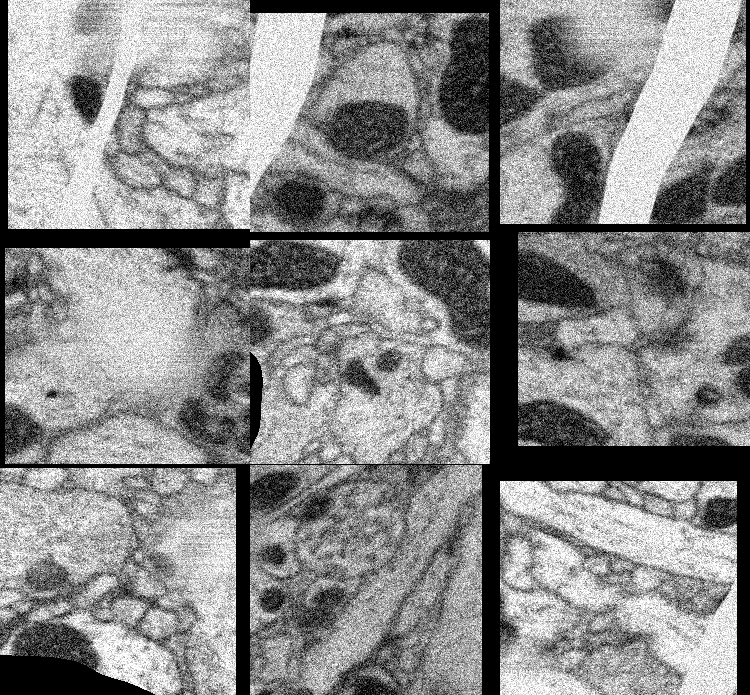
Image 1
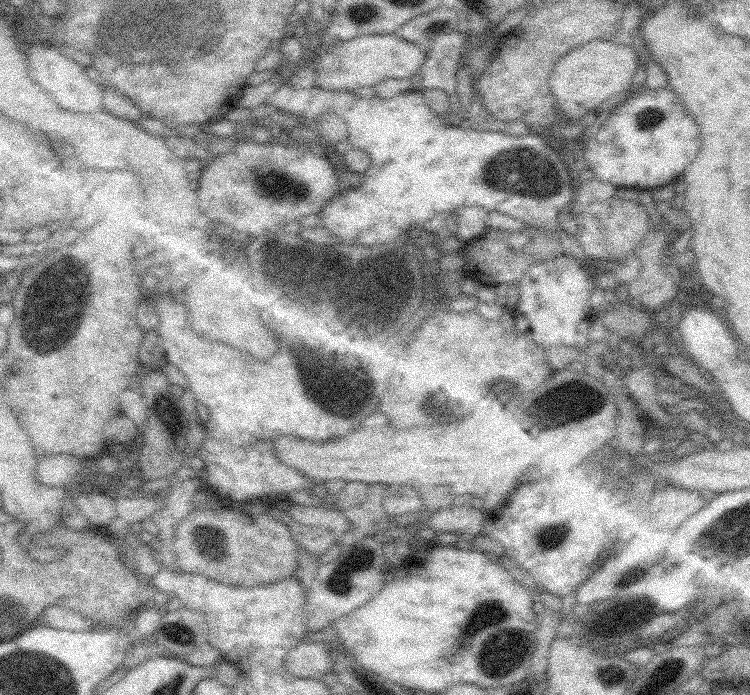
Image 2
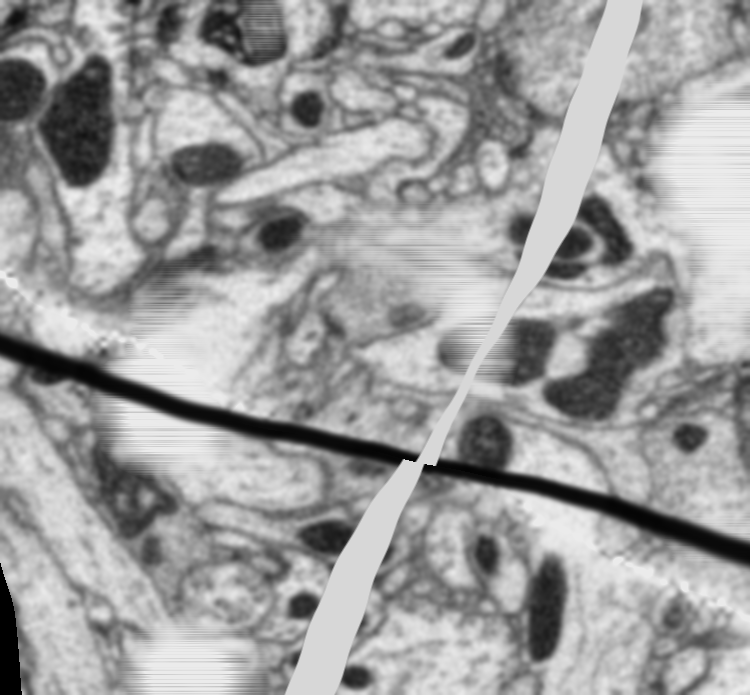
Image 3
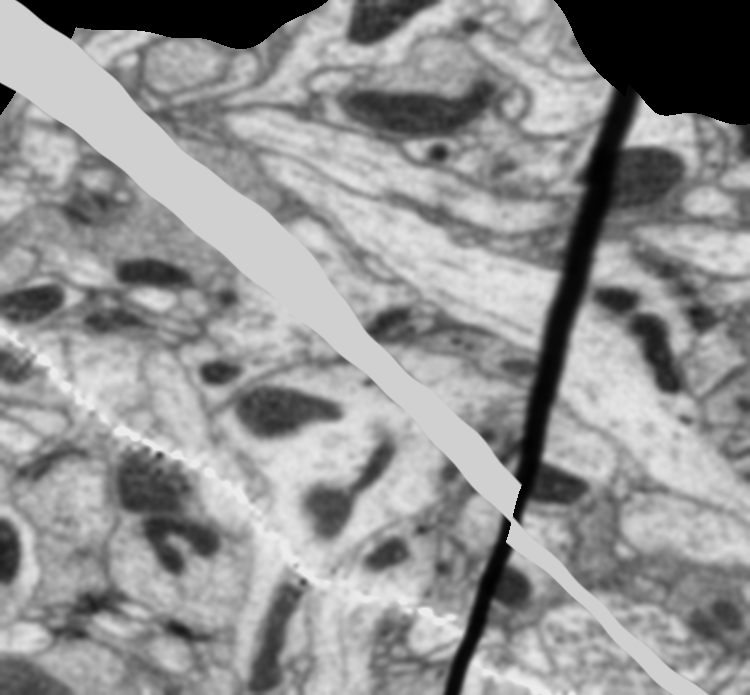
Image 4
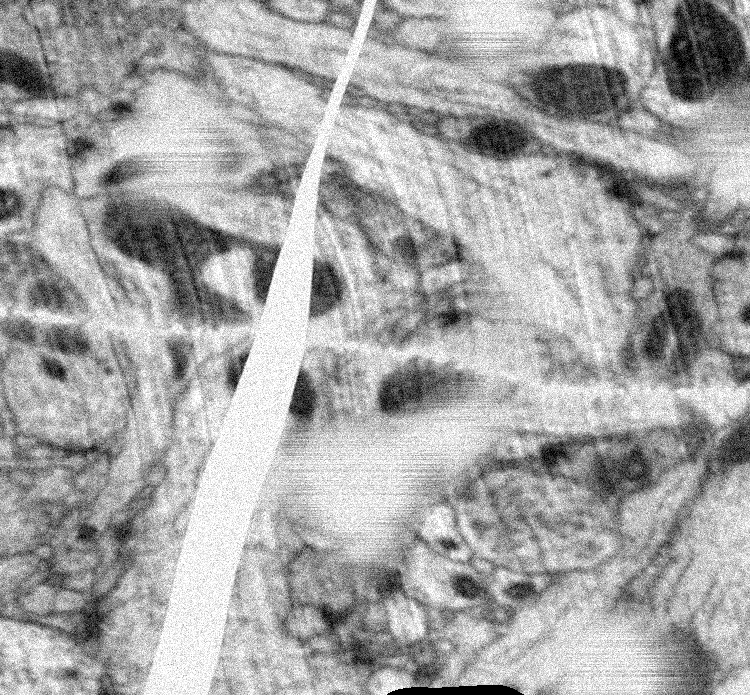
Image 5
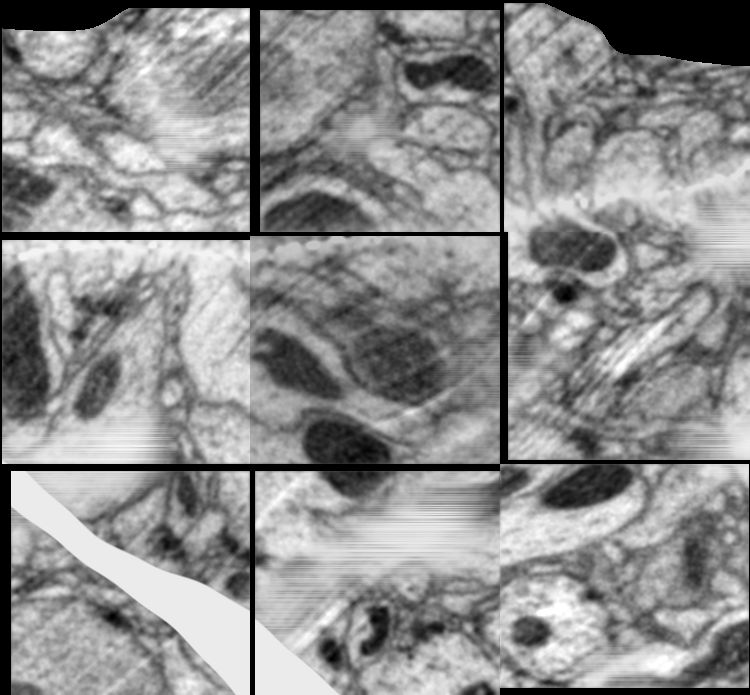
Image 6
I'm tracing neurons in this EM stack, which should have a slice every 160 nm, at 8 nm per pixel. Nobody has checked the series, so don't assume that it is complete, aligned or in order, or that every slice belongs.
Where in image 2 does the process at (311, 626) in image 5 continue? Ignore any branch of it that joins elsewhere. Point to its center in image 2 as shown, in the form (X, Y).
(310, 660)

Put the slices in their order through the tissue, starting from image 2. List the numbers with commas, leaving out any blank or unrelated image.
2, 6, 3, 1, 5, 4

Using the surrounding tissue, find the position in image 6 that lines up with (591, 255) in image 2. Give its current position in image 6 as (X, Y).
(646, 322)

